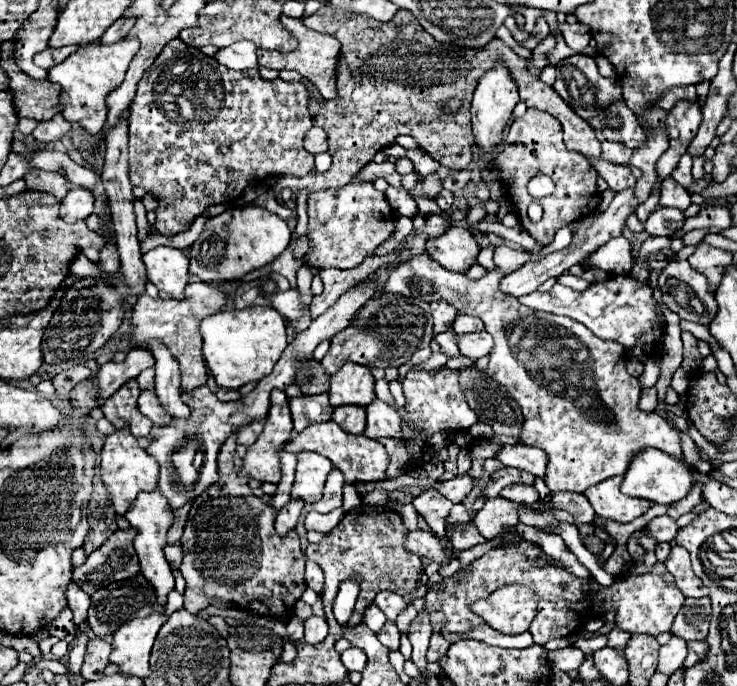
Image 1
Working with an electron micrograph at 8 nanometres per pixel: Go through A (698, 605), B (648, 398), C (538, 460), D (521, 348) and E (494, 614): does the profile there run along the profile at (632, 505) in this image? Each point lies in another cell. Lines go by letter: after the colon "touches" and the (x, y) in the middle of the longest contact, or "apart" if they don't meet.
A: apart
B: apart
C: apart
D: touches (602, 480)
E: apart

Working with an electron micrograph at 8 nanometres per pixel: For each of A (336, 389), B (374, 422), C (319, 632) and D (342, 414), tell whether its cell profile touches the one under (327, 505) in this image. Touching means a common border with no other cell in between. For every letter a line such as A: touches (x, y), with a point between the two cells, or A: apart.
A: apart
B: apart
C: apart
D: apart

